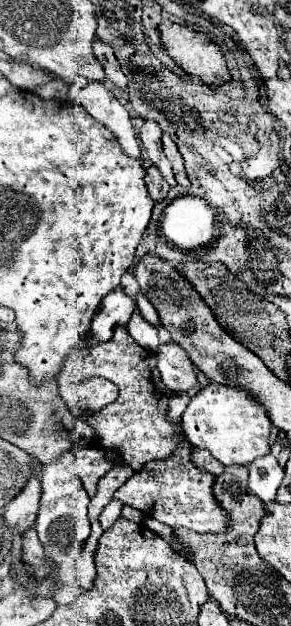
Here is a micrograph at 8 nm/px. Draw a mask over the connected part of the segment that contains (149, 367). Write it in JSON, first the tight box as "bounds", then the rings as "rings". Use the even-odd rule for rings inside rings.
{"bounds":[58,326,186,470],"rings":[[[118,326],[112,340],[108,342],[74,350],[58,374],[58,392],[60,398],[68,404],[70,412],[94,430],[96,442],[104,450],[120,454],[124,464],[128,464],[132,470],[140,470],[146,462],[152,460],[166,460],[174,454],[178,442],[186,438],[182,434],[182,428],[168,420],[168,400],[174,392],[168,390],[160,378],[160,372],[156,368],[156,354],[138,346],[134,338],[128,336],[128,330],[124,326]],[[94,376],[102,376],[114,382],[120,388],[120,394],[102,410],[88,412],[76,400],[76,386],[82,380]]]}

